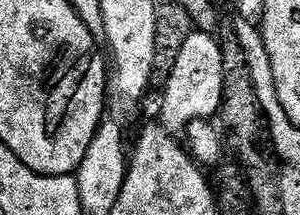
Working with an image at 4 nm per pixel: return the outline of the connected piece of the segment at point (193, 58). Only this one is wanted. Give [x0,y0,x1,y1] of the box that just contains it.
[161,32,223,132]

